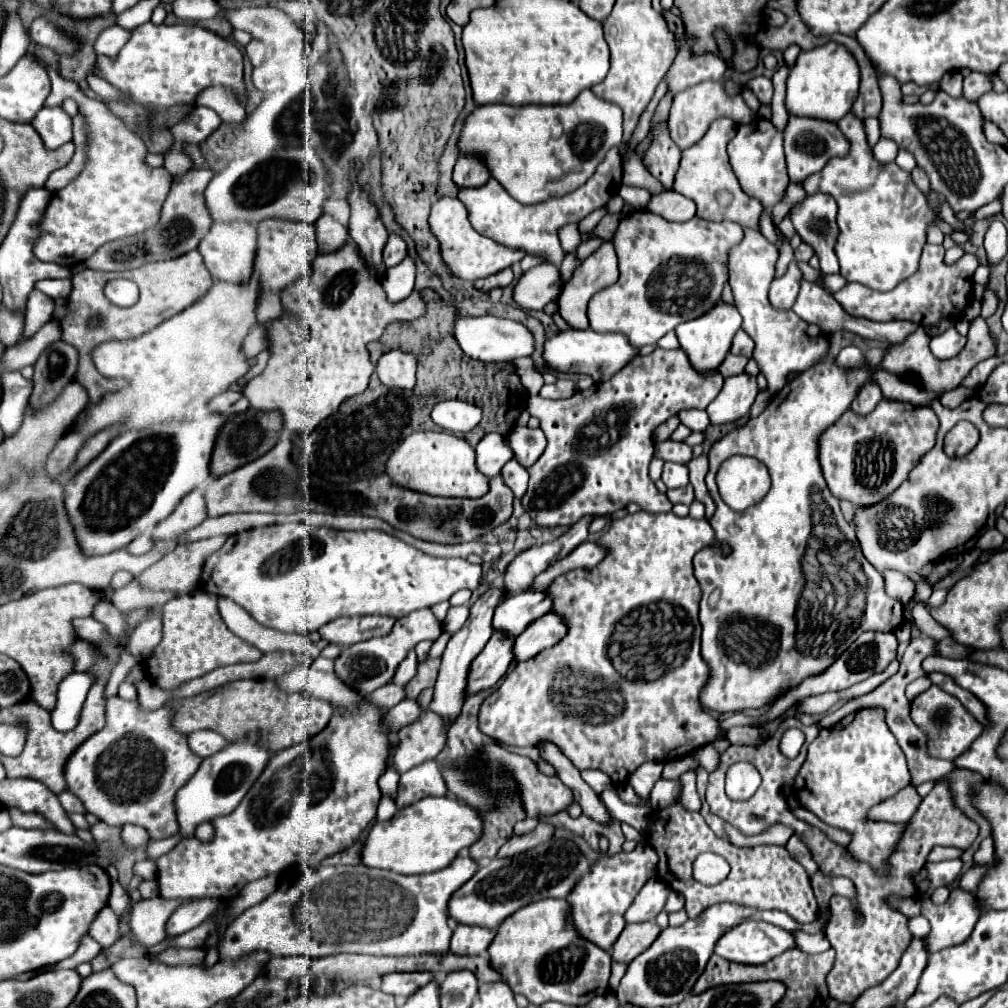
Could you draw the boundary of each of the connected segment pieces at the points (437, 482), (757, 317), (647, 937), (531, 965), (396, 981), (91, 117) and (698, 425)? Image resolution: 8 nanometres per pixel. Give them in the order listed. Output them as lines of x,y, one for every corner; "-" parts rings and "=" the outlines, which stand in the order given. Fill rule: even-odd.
422,431
406,437
386,463
390,479
402,487
440,497
480,497
488,491
488,477
476,467
474,447
446,431
=
744,229
744,239
730,251
730,287
736,307
742,315
742,329
756,343
754,359
768,379
768,391
776,393
784,387
788,373
812,367
830,347
828,337
814,325
804,323
794,311
776,311
768,301
768,289
774,279
778,259
776,247
756,229
=
656,921
626,925
622,935
618,937
618,941
612,947
612,959
630,963
636,955
644,953
652,945
652,939
656,939
660,935
660,931
662,929
656,925
=
542,899
504,919
488,953
492,967
504,975
510,989
534,1005
546,1001
580,1005
592,993
604,995
608,991
610,953
578,935
566,899
=
430,971
420,973
388,973
382,977
380,989
384,993
392,993
396,997
408,997
420,987
424,987
428,981
432,981
434,975
=
48,67
48,75
52,81
52,91
46,105
62,105
64,99
72,97
88,121
86,129
90,143
86,149
84,171
70,185
52,195
52,201
44,213
44,235
40,235
36,241
34,255
40,261
72,267
86,261
100,245
108,241
138,235
154,227
160,219
162,203
170,191
172,175
164,167
154,169
144,163
148,153
146,145
136,133
124,127
124,123
106,107
106,103
88,99
76,83
66,81
56,69
=
688,409
680,413
680,421
682,425
688,425
690,431
704,431
710,425
706,411
698,411
698,409

